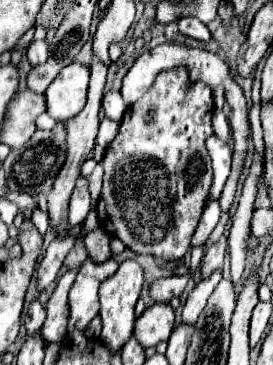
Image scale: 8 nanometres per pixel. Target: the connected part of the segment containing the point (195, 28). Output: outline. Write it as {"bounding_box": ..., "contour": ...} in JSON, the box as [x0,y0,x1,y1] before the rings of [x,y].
{"bounding_box":[179,17,211,41],"contour":[[[181,17],[179,19],[179,31],[183,35],[189,35],[189,37],[199,39],[199,41],[209,41],[211,39],[211,31],[207,29],[207,25],[201,23],[199,19],[193,19],[193,17]]]}

